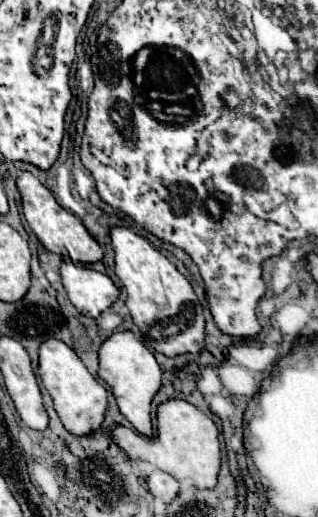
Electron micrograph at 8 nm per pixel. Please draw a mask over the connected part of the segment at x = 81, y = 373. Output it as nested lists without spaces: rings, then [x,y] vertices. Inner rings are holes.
[[[47,339],[39,349],[39,377],[47,387],[55,411],[67,431],[75,435],[89,435],[103,423],[107,411],[107,389],[87,371],[85,363],[59,339]]]

